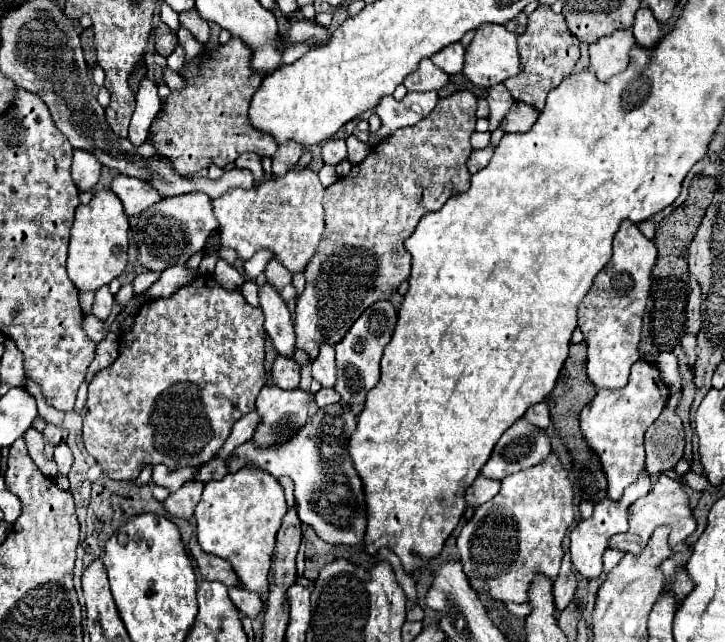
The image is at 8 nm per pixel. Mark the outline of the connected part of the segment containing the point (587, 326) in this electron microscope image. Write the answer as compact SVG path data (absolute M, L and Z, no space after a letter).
M625 220L613 238L613 256L597 274L593 286L579 304L579 328L589 344L587 374L595 388L619 390L627 384L629 370L637 362L641 320L651 290L651 270L657 260L657 248L647 240L637 224Z

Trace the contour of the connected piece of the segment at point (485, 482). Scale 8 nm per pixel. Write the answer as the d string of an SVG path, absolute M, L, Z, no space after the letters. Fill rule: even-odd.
M477 476L475 482L469 486L469 490L465 492L465 500L469 506L479 506L487 500L491 500L493 496L497 496L501 488L501 480L493 480L493 478L485 478L485 476Z

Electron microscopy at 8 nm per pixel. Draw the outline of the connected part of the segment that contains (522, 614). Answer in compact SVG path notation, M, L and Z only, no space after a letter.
M505 602L505 608L518 618L525 618L531 612L531 606L528 603L516 604L513 602Z

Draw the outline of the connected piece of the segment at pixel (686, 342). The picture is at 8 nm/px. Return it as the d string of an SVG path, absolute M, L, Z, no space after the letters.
M685 334L685 336L683 336L683 340L681 340L681 346L685 348L685 354L687 354L689 364L693 364L693 360L695 360L695 346L697 346L697 338L695 338L695 336L691 336L691 334Z

